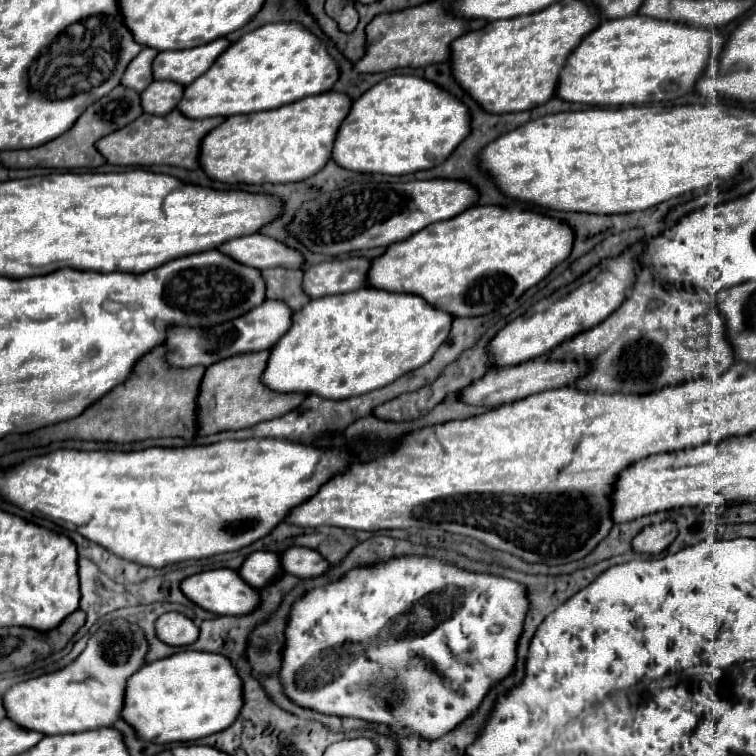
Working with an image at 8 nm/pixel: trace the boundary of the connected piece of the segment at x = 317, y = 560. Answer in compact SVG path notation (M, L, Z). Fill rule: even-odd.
M292 546L280 554L280 568L298 578L314 578L326 572L328 562L316 550Z

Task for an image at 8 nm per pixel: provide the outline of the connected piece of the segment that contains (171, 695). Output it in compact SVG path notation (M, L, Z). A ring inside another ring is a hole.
M178 652L160 662L144 664L138 672L134 672L124 690L124 710L122 720L126 720L136 736L146 742L170 744L170 742L190 742L214 734L216 730L224 730L224 726L232 724L232 718L240 712L240 678L238 672L232 670L232 664L220 656L210 652Z

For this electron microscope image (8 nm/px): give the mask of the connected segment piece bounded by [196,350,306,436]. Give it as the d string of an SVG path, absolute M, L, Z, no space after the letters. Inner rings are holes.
M268 350L238 354L206 368L200 384L198 400L196 400L198 406L196 436L210 436L226 430L242 430L242 428L256 426L264 420L272 420L288 414L288 410L294 410L306 398L306 394L278 394L268 390L260 382L260 374L266 366L266 360L268 360Z

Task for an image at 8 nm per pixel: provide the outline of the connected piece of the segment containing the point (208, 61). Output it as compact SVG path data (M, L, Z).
M226 38L208 42L204 46L188 48L188 50L168 50L156 54L152 62L152 78L154 80L170 80L182 86L188 86L194 82L200 74L204 74L228 48L230 42Z

